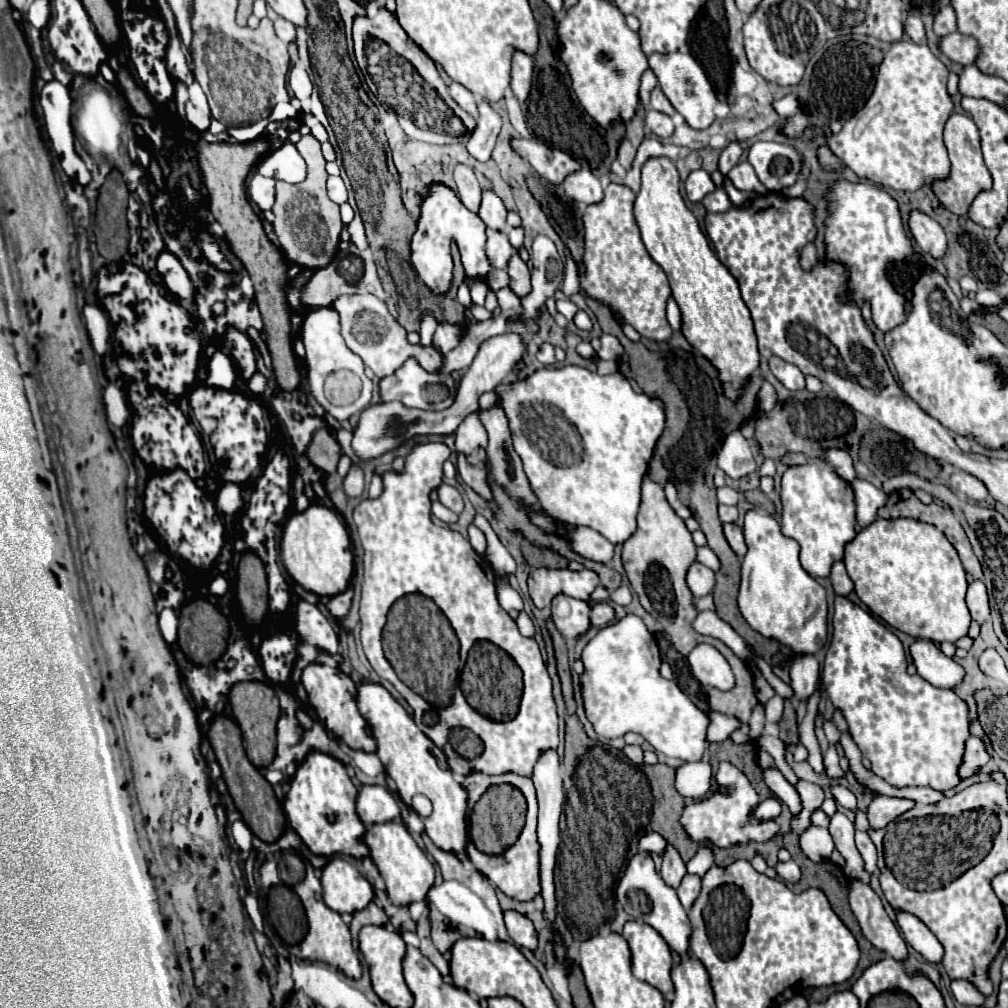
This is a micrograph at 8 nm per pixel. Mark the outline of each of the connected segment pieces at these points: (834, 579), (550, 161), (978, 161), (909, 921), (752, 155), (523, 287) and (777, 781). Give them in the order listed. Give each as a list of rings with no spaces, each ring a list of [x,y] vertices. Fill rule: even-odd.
[[[839,561],[833,565],[831,569],[831,583],[833,583],[833,589],[835,589],[835,595],[841,595],[841,597],[847,597],[851,591],[853,591],[853,581],[849,579],[847,571],[845,571],[845,565]]]
[[[513,139],[511,145],[549,183],[559,185],[569,173],[581,169],[581,163],[573,159],[569,153],[561,151],[559,147],[537,143],[537,141],[523,141],[523,139]]]
[[[953,113],[945,123],[945,135],[943,137],[945,137],[945,147],[947,147],[949,159],[951,159],[951,173],[945,181],[933,181],[931,189],[945,209],[949,209],[955,215],[965,215],[969,205],[977,197],[977,193],[991,187],[991,175],[989,175],[987,165],[985,165],[983,155],[981,155],[979,129],[969,115]]]
[[[897,911],[897,925],[901,927],[905,941],[917,951],[921,953],[927,961],[931,963],[941,963],[943,959],[943,947],[937,941],[937,937],[929,931],[929,927],[915,917],[913,913],[905,913],[905,911]]]
[[[757,141],[751,145],[749,149],[749,163],[753,165],[757,177],[763,181],[763,185],[773,191],[779,193],[785,187],[791,187],[801,171],[803,165],[803,155],[791,147],[789,143],[777,143],[777,141]],[[777,157],[785,157],[791,161],[789,171],[779,173],[775,159]]]
[[[517,253],[511,257],[507,273],[509,273],[509,289],[517,297],[525,297],[525,293],[529,293],[531,289],[531,275],[529,275],[529,267]]]
[[[775,767],[765,769],[765,783],[771,787],[773,795],[791,809],[793,815],[801,813],[801,797],[797,797],[797,789],[791,783],[787,783],[785,777]]]

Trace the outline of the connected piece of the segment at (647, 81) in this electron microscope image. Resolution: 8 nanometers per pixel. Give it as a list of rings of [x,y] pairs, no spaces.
[[[645,71],[643,73],[643,79],[641,79],[641,101],[643,105],[647,107],[649,105],[649,95],[651,91],[657,87],[657,77],[653,71]]]

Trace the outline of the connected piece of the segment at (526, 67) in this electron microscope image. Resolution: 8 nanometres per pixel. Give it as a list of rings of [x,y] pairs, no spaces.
[[[521,51],[513,55],[513,73],[511,73],[511,89],[515,97],[523,103],[529,97],[533,81],[533,59]]]

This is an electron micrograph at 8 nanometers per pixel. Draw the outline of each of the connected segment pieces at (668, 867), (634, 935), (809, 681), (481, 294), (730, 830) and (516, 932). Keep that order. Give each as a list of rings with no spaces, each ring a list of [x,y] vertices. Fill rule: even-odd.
[[[667,843],[665,853],[663,853],[663,867],[661,867],[661,877],[665,879],[667,885],[671,887],[679,887],[681,879],[685,877],[687,869],[685,863],[681,859],[681,855],[677,853],[677,849],[673,849],[673,845]]]
[[[645,921],[625,923],[623,937],[631,949],[631,969],[633,975],[649,985],[657,987],[661,993],[673,991],[671,981],[671,949],[663,937]]]
[[[805,655],[795,659],[791,665],[791,689],[793,701],[807,701],[815,691],[815,681],[819,675],[819,661],[815,655]]]
[[[477,281],[471,287],[471,299],[473,299],[475,305],[483,305],[485,303],[485,297],[487,297],[487,285],[483,281]]]
[[[721,763],[715,775],[717,786],[709,799],[697,801],[687,805],[681,817],[681,825],[689,833],[693,841],[705,841],[717,847],[731,847],[735,843],[745,841],[769,841],[777,833],[775,821],[753,821],[751,813],[755,811],[759,797],[757,791],[751,787],[747,777],[733,767],[731,763]]]
[[[509,909],[509,911],[503,911],[505,915],[505,927],[507,927],[507,933],[509,937],[513,939],[513,943],[517,947],[527,947],[531,951],[537,949],[537,931],[531,923],[531,919],[527,919],[525,915]]]

